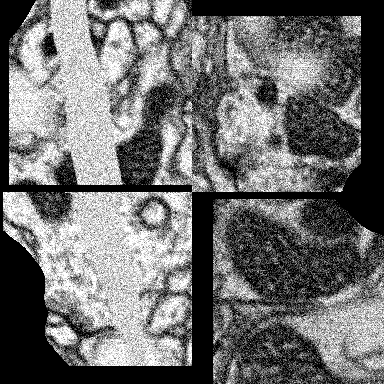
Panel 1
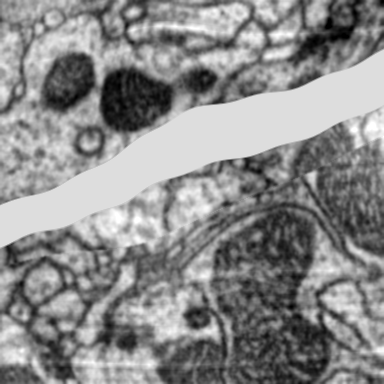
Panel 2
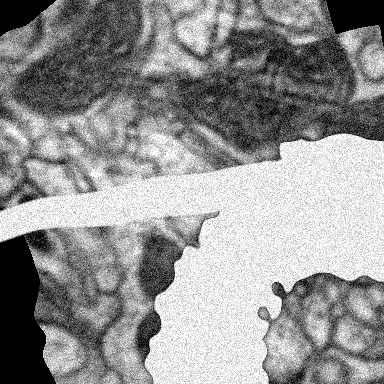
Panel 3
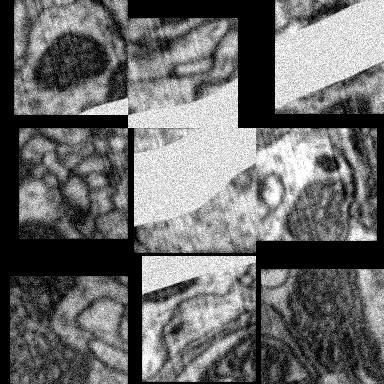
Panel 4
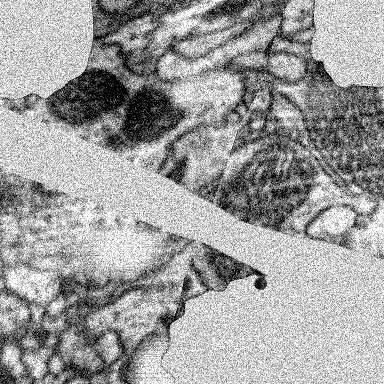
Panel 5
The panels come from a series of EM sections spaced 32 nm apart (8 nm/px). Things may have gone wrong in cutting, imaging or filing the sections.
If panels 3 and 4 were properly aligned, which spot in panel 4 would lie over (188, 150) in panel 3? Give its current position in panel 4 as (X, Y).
(220, 323)

